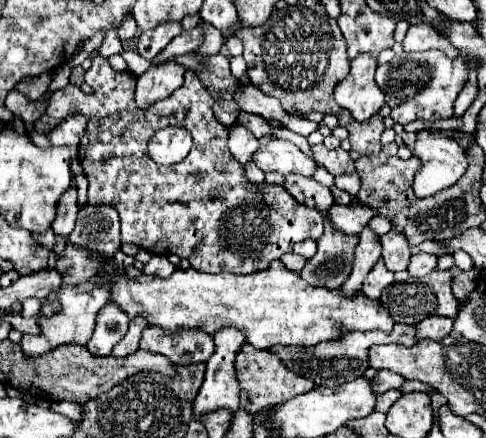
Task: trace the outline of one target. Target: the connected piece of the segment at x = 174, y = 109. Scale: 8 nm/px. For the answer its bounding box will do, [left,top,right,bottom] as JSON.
[35,56,323,274]

